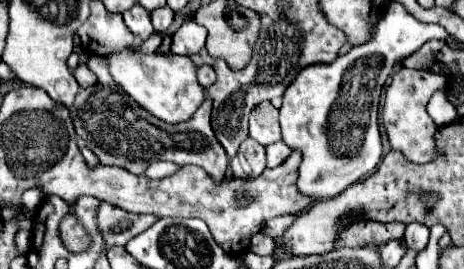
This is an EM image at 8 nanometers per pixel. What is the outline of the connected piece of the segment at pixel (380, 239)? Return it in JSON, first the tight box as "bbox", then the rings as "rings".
{"bbox":[337,221,403,247],"rings":[[[361,221],[351,227],[347,227],[339,239],[337,247],[375,247],[375,245],[385,245],[393,239],[403,237],[403,227],[401,223],[373,223],[373,221]]]}

